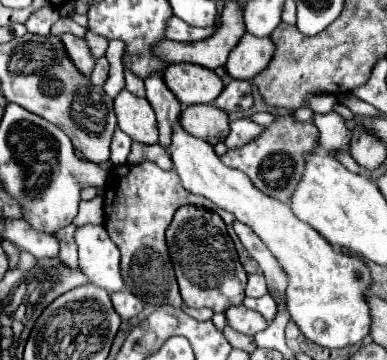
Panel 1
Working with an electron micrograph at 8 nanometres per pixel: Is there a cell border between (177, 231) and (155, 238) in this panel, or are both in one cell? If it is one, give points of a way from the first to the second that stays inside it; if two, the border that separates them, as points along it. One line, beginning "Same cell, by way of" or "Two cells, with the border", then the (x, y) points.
Two cells, with the border (184, 304), (165, 243), (165, 231), (171, 224), (175, 211), (183, 205), (204, 207), (220, 215), (227, 226)

